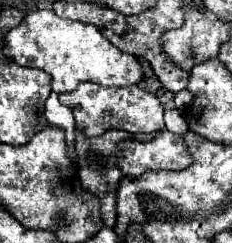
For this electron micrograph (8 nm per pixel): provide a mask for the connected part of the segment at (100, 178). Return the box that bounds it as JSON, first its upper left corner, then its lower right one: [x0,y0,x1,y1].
[76,127,160,227]

